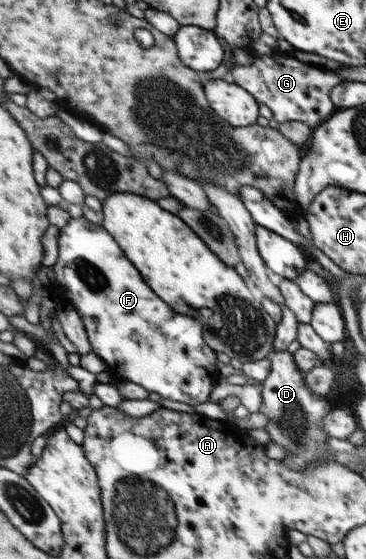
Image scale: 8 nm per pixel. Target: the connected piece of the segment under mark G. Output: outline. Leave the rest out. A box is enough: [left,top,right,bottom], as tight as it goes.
[228,55,345,127]

